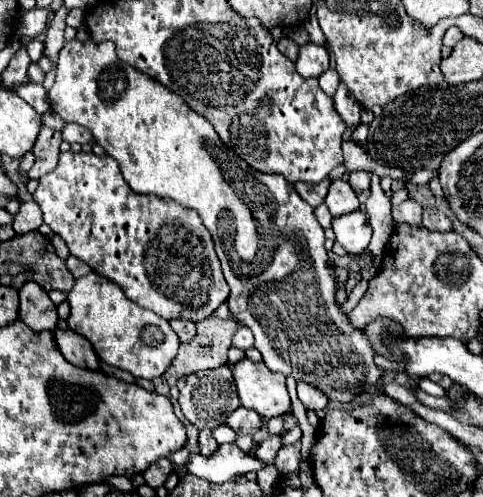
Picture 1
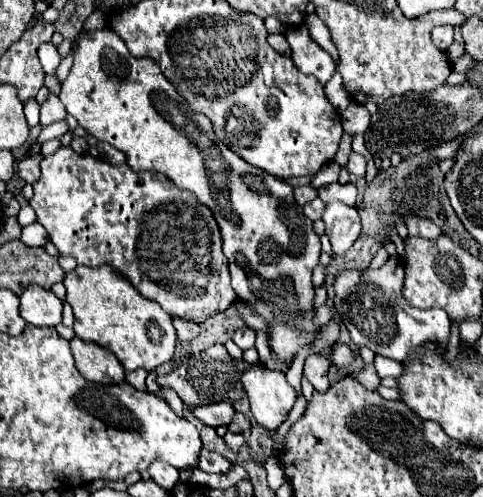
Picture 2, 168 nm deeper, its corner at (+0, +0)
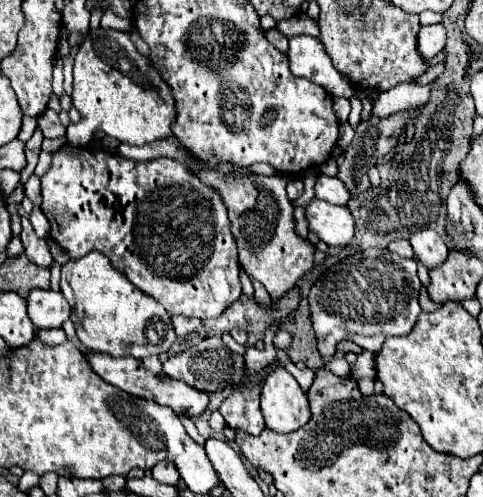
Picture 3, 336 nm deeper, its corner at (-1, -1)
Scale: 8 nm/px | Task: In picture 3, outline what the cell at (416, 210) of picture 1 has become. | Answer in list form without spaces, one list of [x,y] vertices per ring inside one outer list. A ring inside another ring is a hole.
[[[419,230],[411,238],[411,246],[415,256],[425,264],[425,266],[439,266],[447,254],[449,248],[441,240],[441,236],[435,230]]]

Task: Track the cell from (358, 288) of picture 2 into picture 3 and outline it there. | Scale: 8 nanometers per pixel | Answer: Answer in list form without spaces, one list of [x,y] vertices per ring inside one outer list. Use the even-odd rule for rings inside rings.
[[[365,250],[331,266],[309,292],[311,320],[321,358],[333,356],[335,344],[341,340],[353,340],[363,350],[377,354],[389,336],[411,334],[421,314],[417,302],[419,286],[417,264],[387,250]]]

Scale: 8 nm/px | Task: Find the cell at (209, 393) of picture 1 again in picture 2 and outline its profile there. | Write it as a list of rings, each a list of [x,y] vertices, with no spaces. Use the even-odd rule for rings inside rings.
[[[216,343],[210,345],[208,349],[192,355],[190,359],[182,361],[174,371],[170,371],[168,375],[157,377],[156,382],[161,387],[172,387],[178,397],[186,403],[186,405],[208,405],[212,401],[238,401],[244,397],[244,387],[242,387],[242,373],[248,371],[248,367],[254,367],[258,363],[248,363],[244,359],[234,359],[230,357],[230,353],[226,351],[224,345]]]

